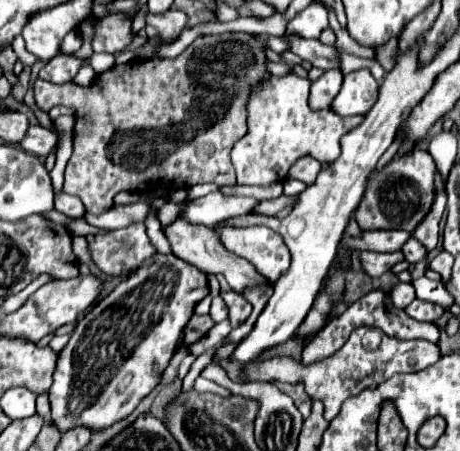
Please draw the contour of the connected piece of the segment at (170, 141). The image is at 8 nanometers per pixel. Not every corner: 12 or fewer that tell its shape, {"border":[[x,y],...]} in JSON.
{"border":[[195,39],[73,81],[63,191],[233,185],[265,43]]}

